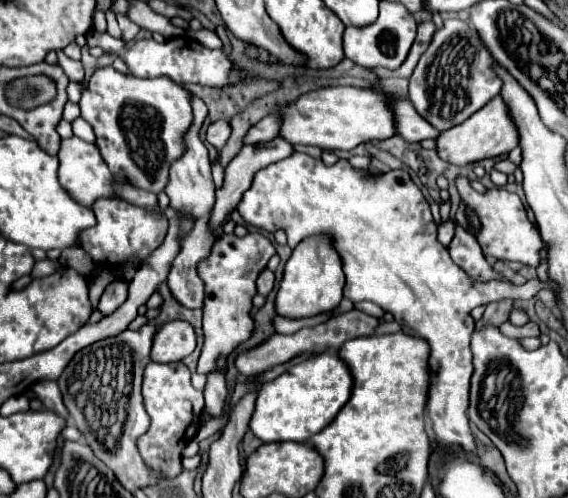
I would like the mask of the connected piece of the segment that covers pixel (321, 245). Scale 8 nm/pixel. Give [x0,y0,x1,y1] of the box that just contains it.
[275,236,343,318]

